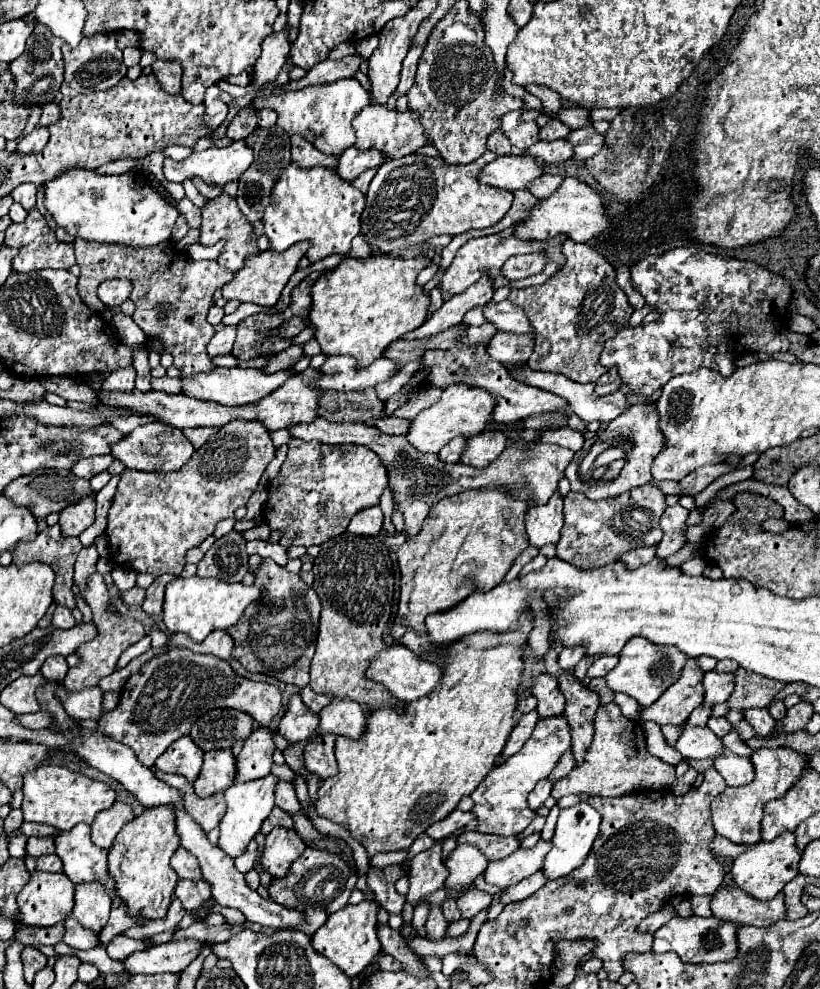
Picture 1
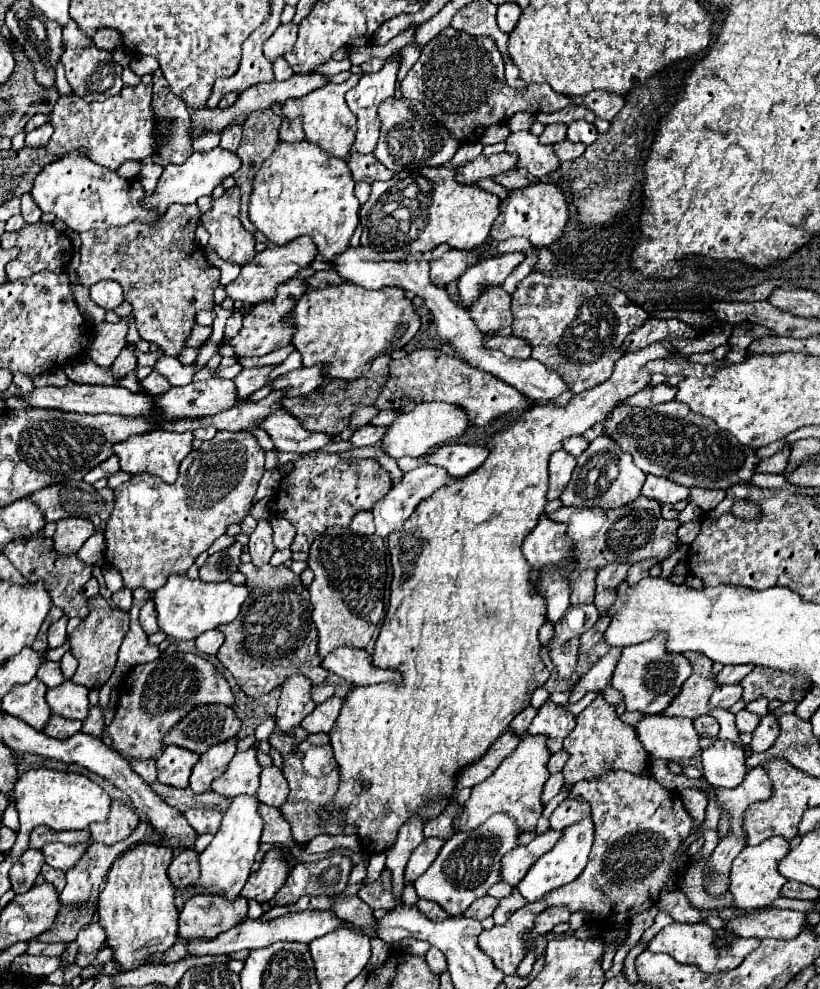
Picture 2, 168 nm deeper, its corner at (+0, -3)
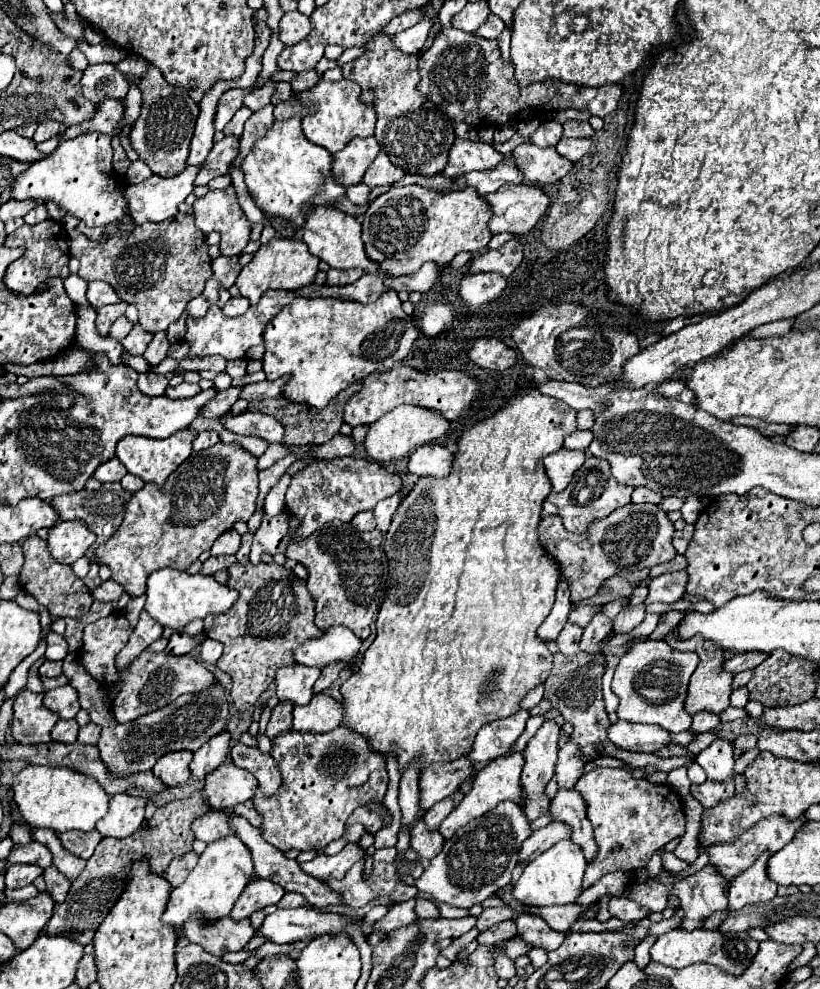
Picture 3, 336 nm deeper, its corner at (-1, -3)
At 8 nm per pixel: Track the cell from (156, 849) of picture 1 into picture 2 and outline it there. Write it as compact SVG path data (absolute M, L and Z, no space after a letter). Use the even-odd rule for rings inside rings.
M138 843L122 857L118 857L106 875L106 883L98 901L98 923L106 931L106 947L114 951L112 959L116 961L118 971L130 971L146 965L154 953L164 953L178 941L178 909L174 905L176 889L166 875L172 857L174 853L166 847Z

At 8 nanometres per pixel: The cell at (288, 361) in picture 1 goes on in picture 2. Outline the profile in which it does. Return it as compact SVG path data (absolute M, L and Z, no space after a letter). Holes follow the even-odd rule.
M254 367L254 369L242 369L236 379L234 379L234 385L236 385L236 393L238 393L238 399L246 399L250 393L258 391L260 387L264 387L268 383L268 373L270 373L272 367Z

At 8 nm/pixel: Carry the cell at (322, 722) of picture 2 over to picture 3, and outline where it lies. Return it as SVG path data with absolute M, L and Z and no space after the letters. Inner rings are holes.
M319 693L313 699L293 709L293 729L295 731L309 731L309 733L327 733L341 725L343 709L341 703L333 697Z

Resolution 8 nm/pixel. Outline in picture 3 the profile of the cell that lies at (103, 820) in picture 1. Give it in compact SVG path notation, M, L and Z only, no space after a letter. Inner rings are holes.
M127 793L113 795L109 799L109 813L97 823L97 831L103 837L127 837L139 829L143 823L147 801L143 797L133 797Z

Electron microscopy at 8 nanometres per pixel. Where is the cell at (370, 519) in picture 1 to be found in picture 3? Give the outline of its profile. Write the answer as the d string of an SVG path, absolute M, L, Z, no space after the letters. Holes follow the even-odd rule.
M373 511L357 513L357 515L351 519L351 525L353 525L357 531L373 531L373 529L375 529L375 517L373 517Z

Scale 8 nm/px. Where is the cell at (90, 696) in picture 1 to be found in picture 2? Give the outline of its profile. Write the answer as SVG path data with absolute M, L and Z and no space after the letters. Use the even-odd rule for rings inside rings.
M64 681L62 685L48 689L46 701L54 715L62 715L66 719L80 719L84 721L88 715L88 689L76 685L72 681Z

